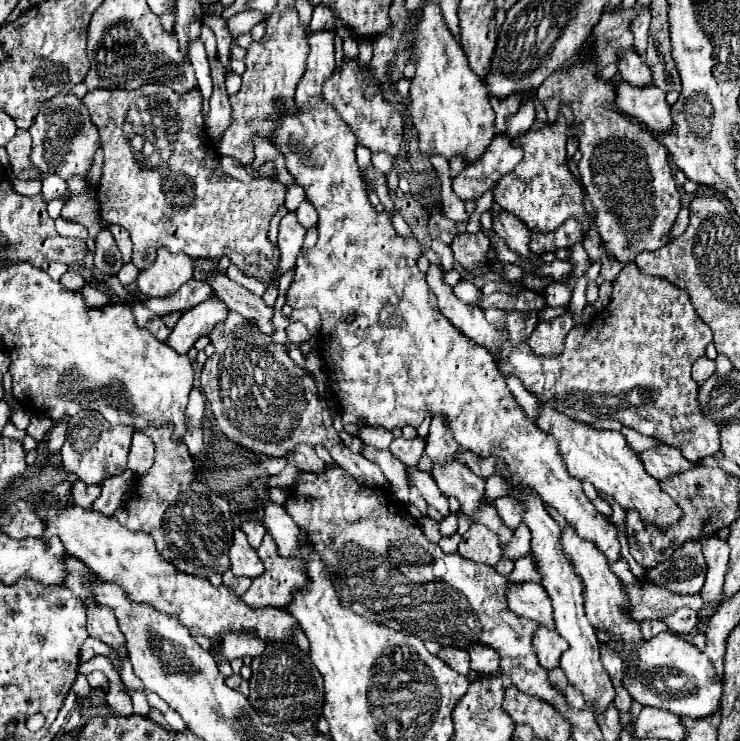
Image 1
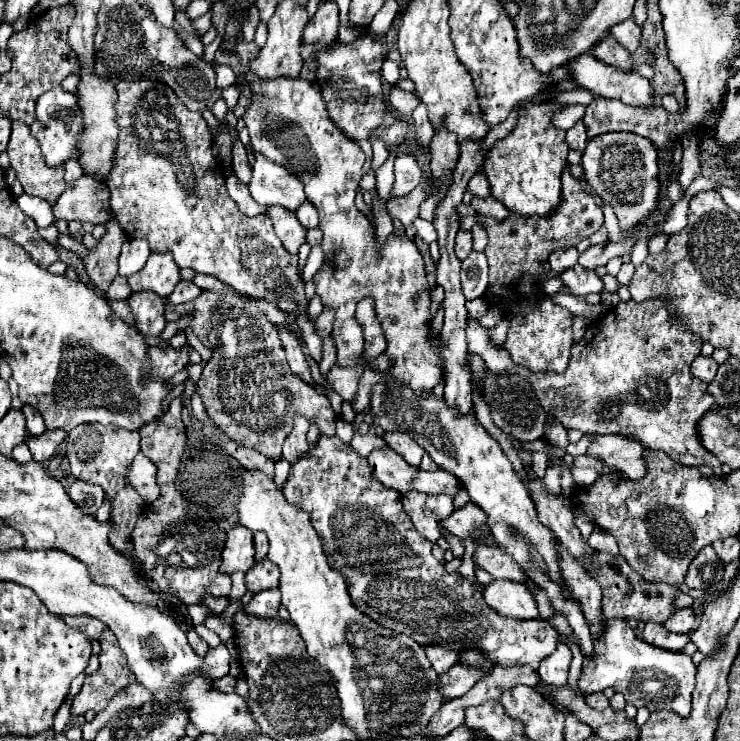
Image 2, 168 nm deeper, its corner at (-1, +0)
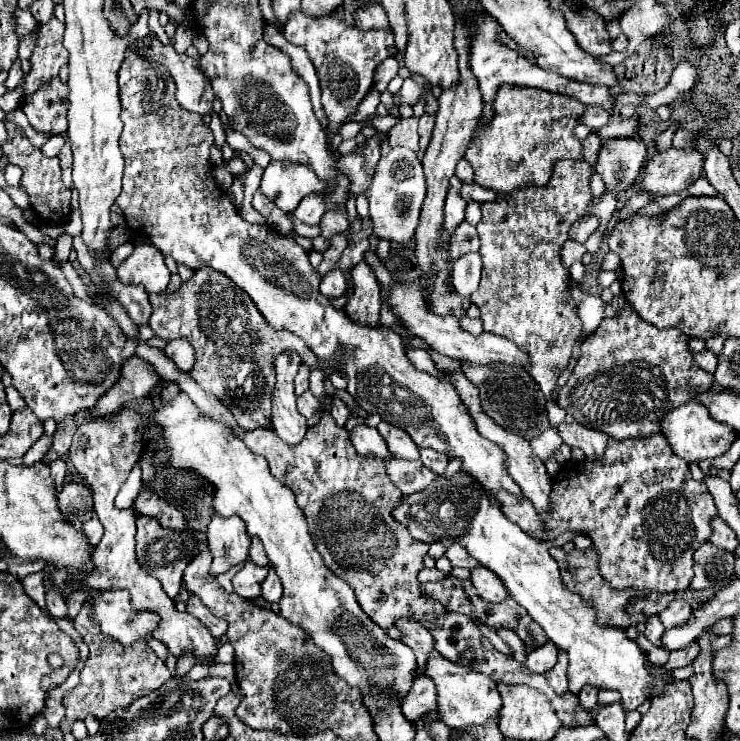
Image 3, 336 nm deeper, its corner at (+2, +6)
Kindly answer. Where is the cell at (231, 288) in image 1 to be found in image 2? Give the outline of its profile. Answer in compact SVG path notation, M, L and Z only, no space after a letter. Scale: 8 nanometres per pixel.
M276 326L278 334L280 334L280 340L282 340L282 346L286 350L286 358L288 358L288 364L290 364L290 370L300 376L304 382L312 384L312 376L310 376L310 368L304 360L304 354L302 354L302 348L300 348L300 342L296 338L294 332L290 332L286 326Z

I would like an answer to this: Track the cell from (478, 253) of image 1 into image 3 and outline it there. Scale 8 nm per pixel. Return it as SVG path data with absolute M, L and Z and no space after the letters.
M469 202L469 204L467 204L465 220L467 220L471 226L477 226L477 222L481 220L481 210L479 210L479 204L477 204L477 202Z

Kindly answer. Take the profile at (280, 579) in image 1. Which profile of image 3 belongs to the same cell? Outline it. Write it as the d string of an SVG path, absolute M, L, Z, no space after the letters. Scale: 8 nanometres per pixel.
M251 560L233 576L233 588L235 594L243 596L245 600L255 600L261 598L261 582L267 576L267 566L257 566Z

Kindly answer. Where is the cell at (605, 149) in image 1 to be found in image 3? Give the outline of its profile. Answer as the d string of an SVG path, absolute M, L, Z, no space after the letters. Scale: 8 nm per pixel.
M639 136L607 140L599 152L597 172L609 190L621 194L637 180L645 154L647 150Z

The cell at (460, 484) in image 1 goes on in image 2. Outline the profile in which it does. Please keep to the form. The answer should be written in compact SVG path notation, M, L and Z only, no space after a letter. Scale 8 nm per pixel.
M438 468L434 472L420 472L414 490L426 494L448 494L454 498L462 490L462 482L448 470Z

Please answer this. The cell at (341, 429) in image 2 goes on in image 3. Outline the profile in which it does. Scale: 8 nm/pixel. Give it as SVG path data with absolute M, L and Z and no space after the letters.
M333 394L331 398L333 398L333 402L331 402L331 416L335 418L337 426L343 426L345 420L351 416L351 412L349 412L349 408L345 406L345 402L343 402L339 396Z

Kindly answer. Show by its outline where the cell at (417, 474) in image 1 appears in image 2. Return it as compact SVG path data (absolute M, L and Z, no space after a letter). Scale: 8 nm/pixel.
M392 448L374 450L368 456L368 464L372 468L372 476L380 480L386 488L392 488L400 494L414 490L414 478L418 476L420 468L404 462L404 458Z

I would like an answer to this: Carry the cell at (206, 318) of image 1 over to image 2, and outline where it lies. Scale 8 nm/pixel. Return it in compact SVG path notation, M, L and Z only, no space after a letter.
M186 342L180 350L166 346L152 346L150 348L150 362L152 362L152 376L154 378L172 378L178 370L188 364L188 350L190 344Z

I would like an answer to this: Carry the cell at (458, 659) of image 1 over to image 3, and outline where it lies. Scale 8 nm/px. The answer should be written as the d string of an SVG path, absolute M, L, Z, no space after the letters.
M395 620L395 628L401 632L401 642L413 650L417 664L421 664L421 670L423 670L425 652L429 652L429 648L433 648L433 636L429 636L429 630L423 628L415 620Z

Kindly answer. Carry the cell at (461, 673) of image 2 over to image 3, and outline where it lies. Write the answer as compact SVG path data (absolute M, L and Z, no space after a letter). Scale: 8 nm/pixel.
M421 674L421 680L415 680L409 694L401 700L401 712L409 722L415 724L417 718L421 718L425 712L435 708L437 708L437 700L435 700L433 682L429 682L429 678Z

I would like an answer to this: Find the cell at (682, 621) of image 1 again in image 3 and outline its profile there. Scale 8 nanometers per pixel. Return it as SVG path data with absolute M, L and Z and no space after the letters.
M675 598L675 600L659 614L659 618L661 618L661 622L663 622L665 628L673 628L673 626L677 626L677 624L683 624L683 622L685 622L685 616L689 616L689 612L693 612L691 606L689 606L683 598Z

